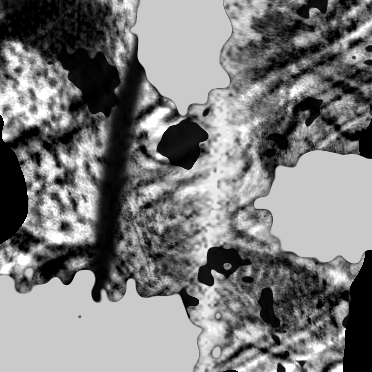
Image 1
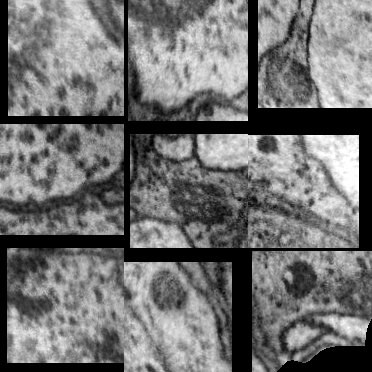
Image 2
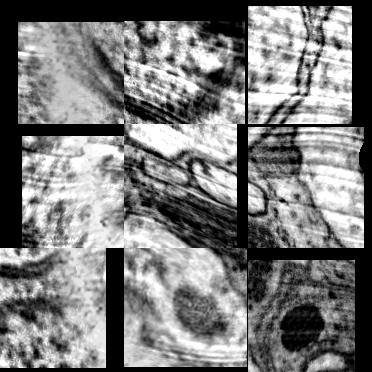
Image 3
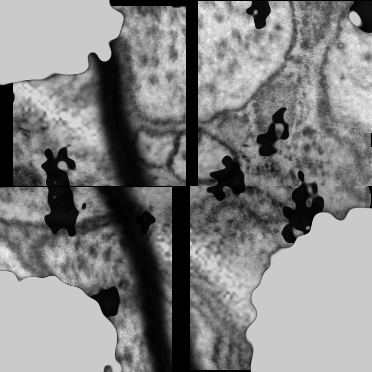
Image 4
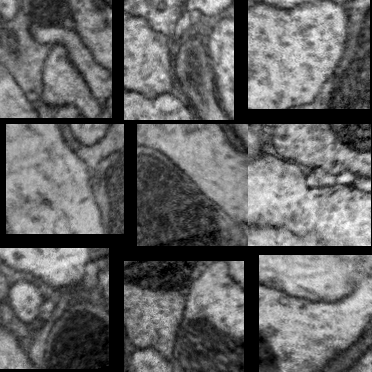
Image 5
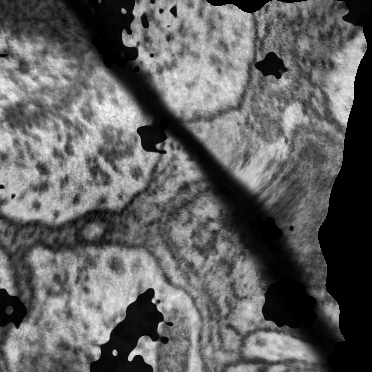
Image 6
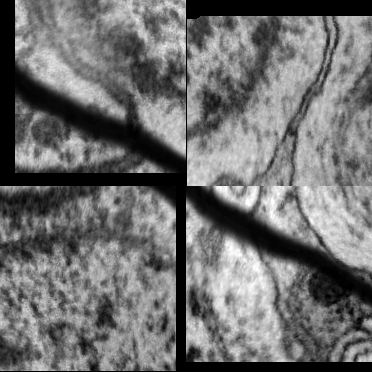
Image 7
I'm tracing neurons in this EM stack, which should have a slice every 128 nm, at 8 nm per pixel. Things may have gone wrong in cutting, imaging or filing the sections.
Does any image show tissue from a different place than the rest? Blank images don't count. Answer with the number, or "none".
5

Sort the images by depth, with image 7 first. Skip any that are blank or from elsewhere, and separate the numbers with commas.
7, 3, 2, 4, 6, 1

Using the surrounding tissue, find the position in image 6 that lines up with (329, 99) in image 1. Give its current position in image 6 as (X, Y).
(328, 155)

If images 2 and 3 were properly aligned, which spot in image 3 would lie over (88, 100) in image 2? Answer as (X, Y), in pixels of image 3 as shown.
(110, 144)

